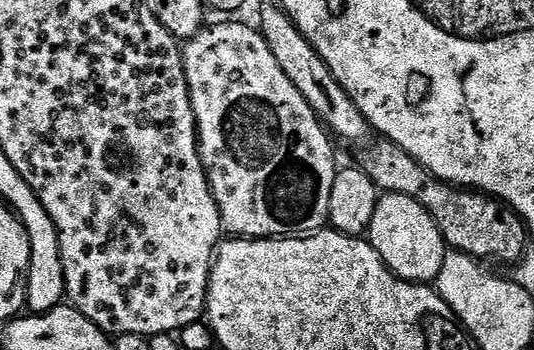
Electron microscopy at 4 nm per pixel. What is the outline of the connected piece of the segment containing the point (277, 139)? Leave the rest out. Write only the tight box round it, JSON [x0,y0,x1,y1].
[182,24,337,238]

